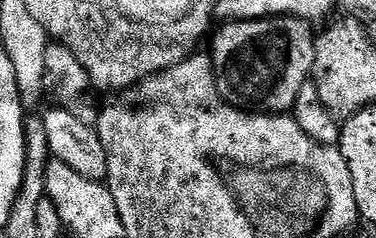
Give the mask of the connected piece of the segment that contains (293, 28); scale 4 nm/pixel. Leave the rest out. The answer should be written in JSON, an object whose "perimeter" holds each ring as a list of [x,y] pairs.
{"perimeter":[[[290,17],[223,23],[209,54],[215,66],[215,84],[226,103],[260,115],[290,112],[301,85],[312,78],[317,35],[311,27],[308,20]]]}

